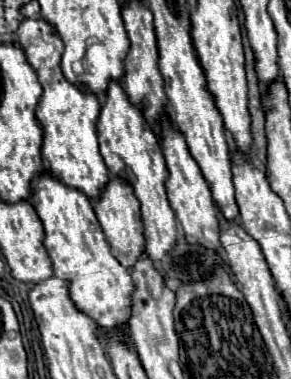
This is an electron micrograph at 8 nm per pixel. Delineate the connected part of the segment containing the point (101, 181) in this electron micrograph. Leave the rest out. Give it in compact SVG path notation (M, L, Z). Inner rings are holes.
M25 19L19 25L17 37L29 65L35 69L43 87L43 97L37 105L37 119L43 125L43 159L49 163L49 173L63 185L81 191L91 201L97 201L109 183L109 169L105 167L97 141L97 119L101 105L93 93L85 95L63 77L59 67L63 43L47 21Z

